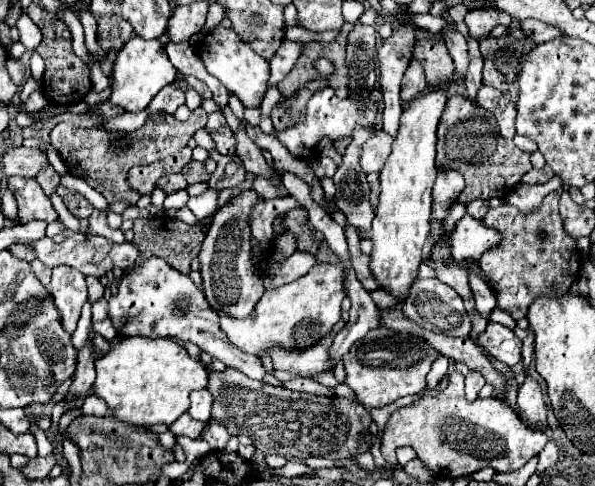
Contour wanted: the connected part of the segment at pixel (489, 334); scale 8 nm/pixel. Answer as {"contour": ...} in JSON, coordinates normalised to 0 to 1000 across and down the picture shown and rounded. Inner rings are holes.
{"contour":[[[820,665],[817,681],[803,693],[803,706],[810,706],[810,714],[817,722],[824,722],[824,730],[830,730],[837,743],[850,747],[854,755],[864,755],[874,743],[877,702],[864,689],[861,677],[847,673],[847,669]]]}

